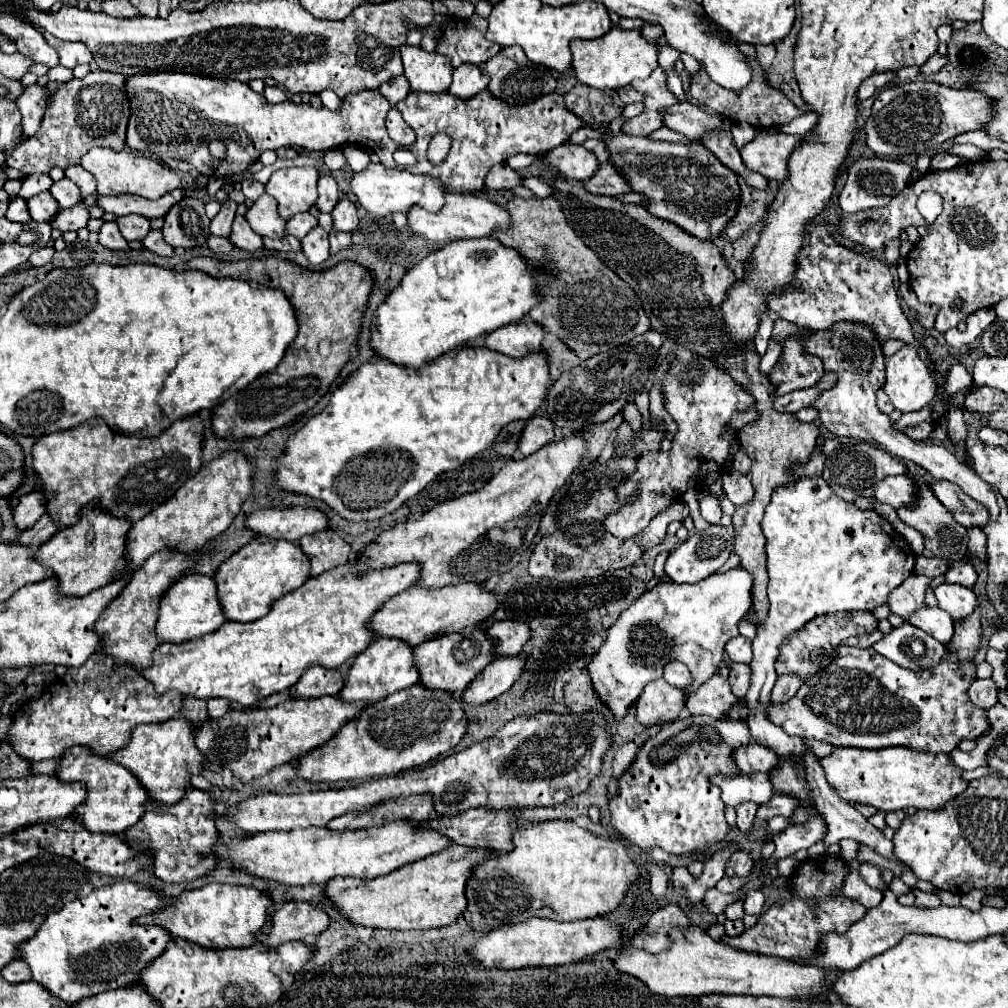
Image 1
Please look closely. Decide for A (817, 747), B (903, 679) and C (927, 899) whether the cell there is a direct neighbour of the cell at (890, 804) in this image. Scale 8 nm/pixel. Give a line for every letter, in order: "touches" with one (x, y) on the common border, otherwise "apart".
A: touches (826, 753)
B: touches (891, 747)
C: apart

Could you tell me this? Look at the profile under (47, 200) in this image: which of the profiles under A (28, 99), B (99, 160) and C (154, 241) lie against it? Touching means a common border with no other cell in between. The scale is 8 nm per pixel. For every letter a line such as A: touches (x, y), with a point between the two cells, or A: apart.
A: apart
B: apart
C: apart

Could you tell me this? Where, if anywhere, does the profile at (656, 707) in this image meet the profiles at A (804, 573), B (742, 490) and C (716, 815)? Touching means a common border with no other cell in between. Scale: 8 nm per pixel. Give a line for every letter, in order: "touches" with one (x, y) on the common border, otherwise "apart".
A: apart
B: apart
C: touches (674, 720)

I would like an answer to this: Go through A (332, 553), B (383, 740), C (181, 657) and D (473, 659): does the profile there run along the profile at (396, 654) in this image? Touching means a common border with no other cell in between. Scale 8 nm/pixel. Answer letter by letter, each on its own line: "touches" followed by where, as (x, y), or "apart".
A: apart
B: touches (393, 693)
C: touches (363, 649)
D: touches (415, 666)

